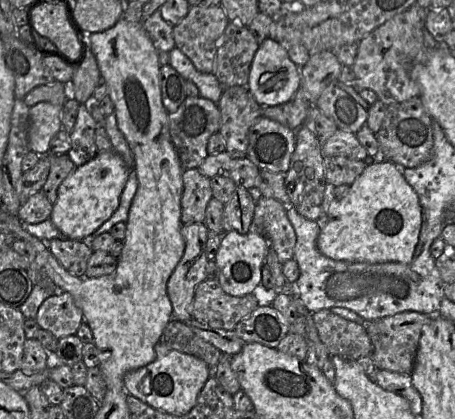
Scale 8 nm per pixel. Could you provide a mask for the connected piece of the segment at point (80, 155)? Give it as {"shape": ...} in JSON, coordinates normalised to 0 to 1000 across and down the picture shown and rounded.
{"shape":[[[178,248],[160,310],[154,315],[156,351],[147,363],[163,394],[178,396],[215,368],[209,341],[213,294],[204,277]]]}

